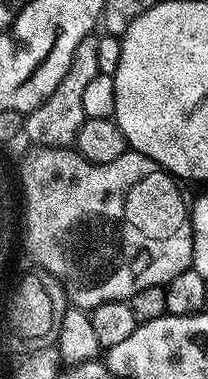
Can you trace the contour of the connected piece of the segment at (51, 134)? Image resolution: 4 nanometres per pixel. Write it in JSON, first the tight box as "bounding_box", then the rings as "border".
{"bounding_box":[24,34,99,148],"border":[[[91,34],[76,46],[76,54],[72,58],[72,66],[68,66],[68,74],[60,81],[60,86],[48,94],[48,98],[36,110],[25,113],[24,136],[31,140],[31,145],[39,148],[68,148],[77,141],[80,126],[87,120],[84,114],[84,90],[91,84],[92,78],[99,76],[96,66],[96,46],[98,36]]]}

